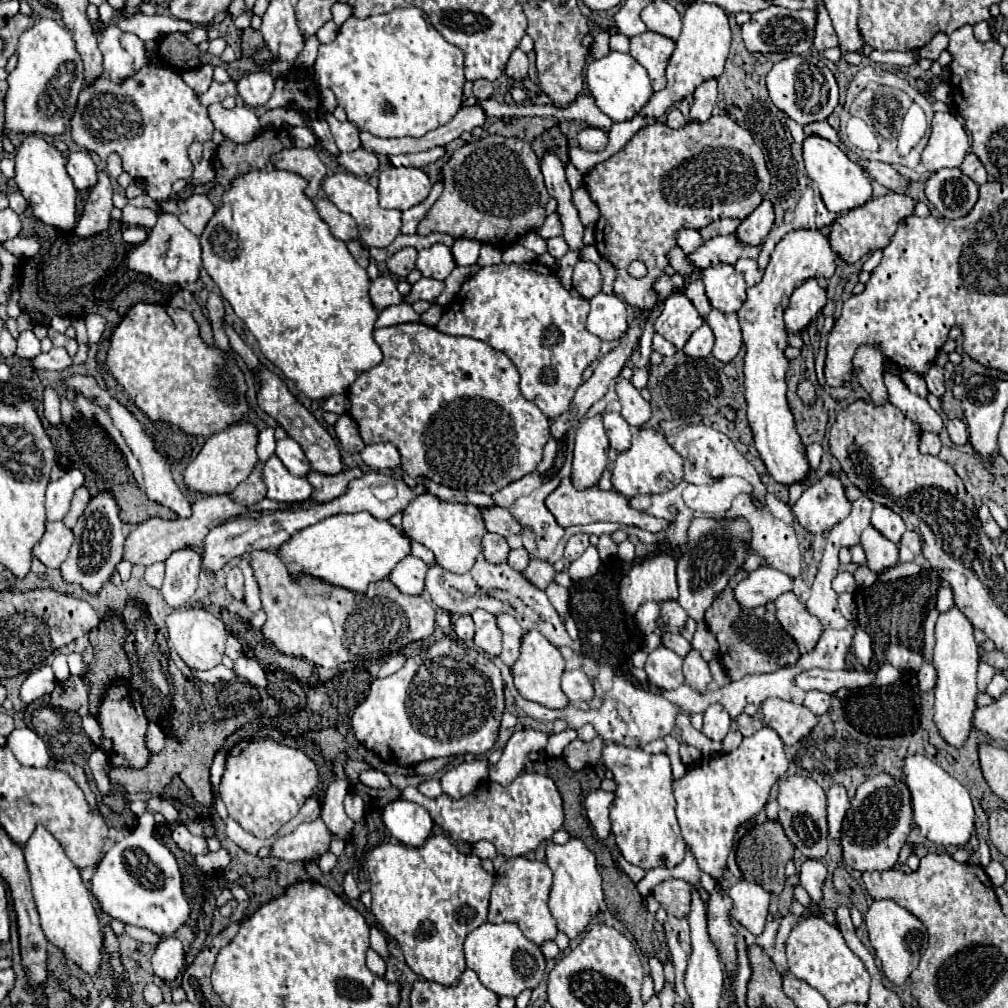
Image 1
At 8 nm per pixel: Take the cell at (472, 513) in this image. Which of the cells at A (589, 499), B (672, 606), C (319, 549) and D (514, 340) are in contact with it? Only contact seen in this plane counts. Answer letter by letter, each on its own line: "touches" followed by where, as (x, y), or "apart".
A: apart
B: apart
C: touches (404, 534)
D: apart

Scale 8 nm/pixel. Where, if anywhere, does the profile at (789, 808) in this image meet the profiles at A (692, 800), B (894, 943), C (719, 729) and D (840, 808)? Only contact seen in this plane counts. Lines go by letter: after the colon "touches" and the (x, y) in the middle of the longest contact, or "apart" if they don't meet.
A: touches (778, 779)
B: apart
C: apart
D: touches (826, 814)

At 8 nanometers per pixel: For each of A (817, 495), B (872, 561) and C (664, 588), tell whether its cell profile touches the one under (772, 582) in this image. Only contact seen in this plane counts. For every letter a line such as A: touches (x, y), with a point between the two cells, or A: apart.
A: apart
B: apart
C: apart

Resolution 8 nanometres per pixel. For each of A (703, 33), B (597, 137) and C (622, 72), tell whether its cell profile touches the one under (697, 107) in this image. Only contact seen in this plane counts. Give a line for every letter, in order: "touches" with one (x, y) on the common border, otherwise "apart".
A: touches (700, 85)
B: apart
C: apart

